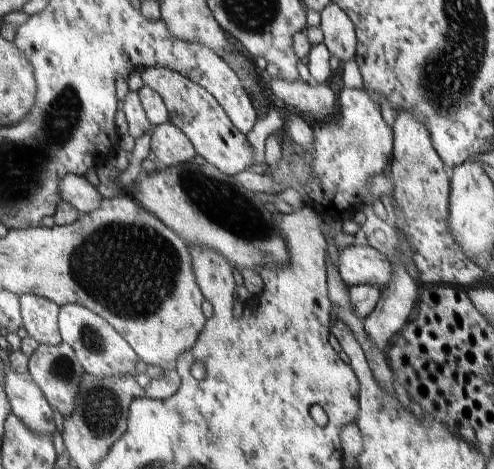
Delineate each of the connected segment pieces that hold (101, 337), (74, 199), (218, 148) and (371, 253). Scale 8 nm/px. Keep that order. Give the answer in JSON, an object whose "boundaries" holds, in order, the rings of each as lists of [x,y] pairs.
{"boundaries":[[[[69,303],[60,308],[59,326],[62,332],[62,342],[73,346],[87,373],[97,378],[138,374],[135,364],[139,362],[140,356],[134,348],[131,348],[131,343],[127,342],[117,332],[117,329],[100,314],[81,304]]],[[[65,176],[59,182],[60,196],[63,201],[72,204],[82,214],[91,214],[101,208],[104,197],[84,176]]],[[[167,67],[145,68],[141,74],[144,84],[154,88],[166,101],[170,122],[187,134],[201,161],[214,164],[228,175],[239,174],[257,162],[249,138],[233,124],[221,103],[209,90]]],[[[350,245],[338,251],[338,267],[347,286],[383,288],[391,280],[391,260],[372,246]]]]}

